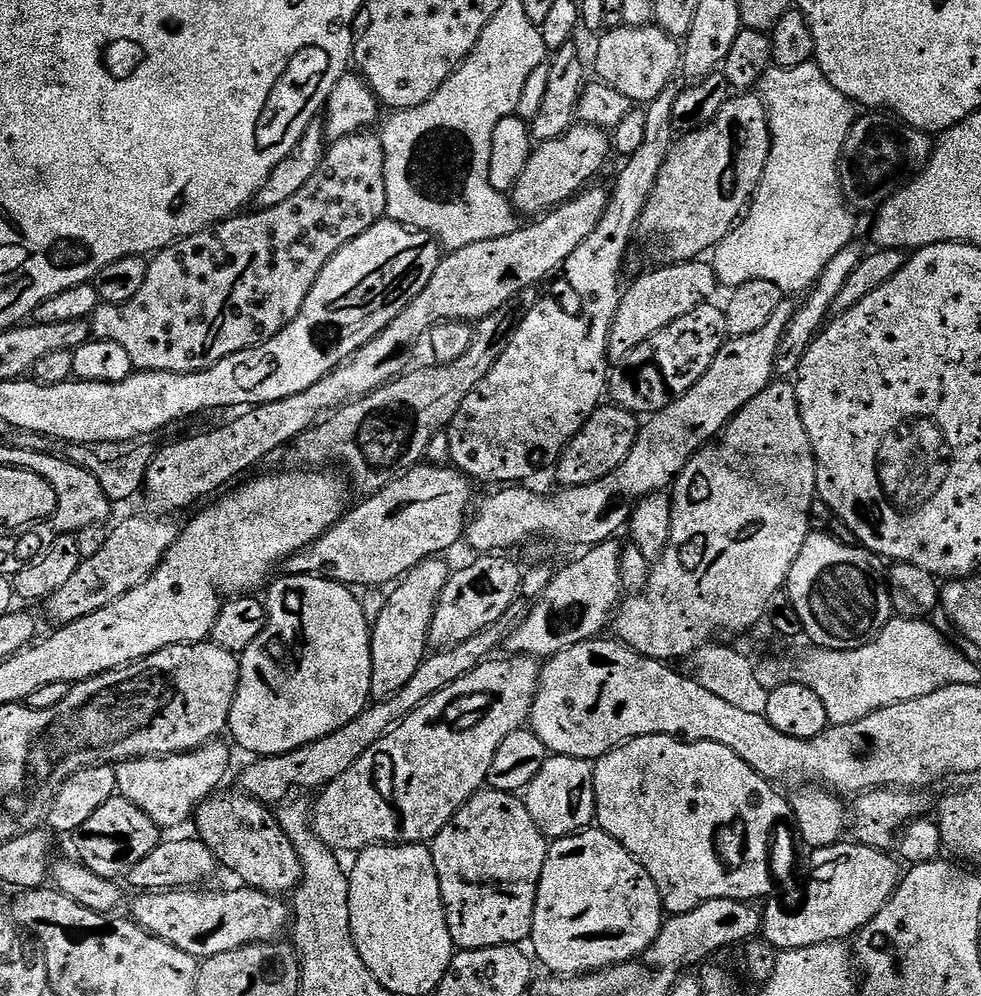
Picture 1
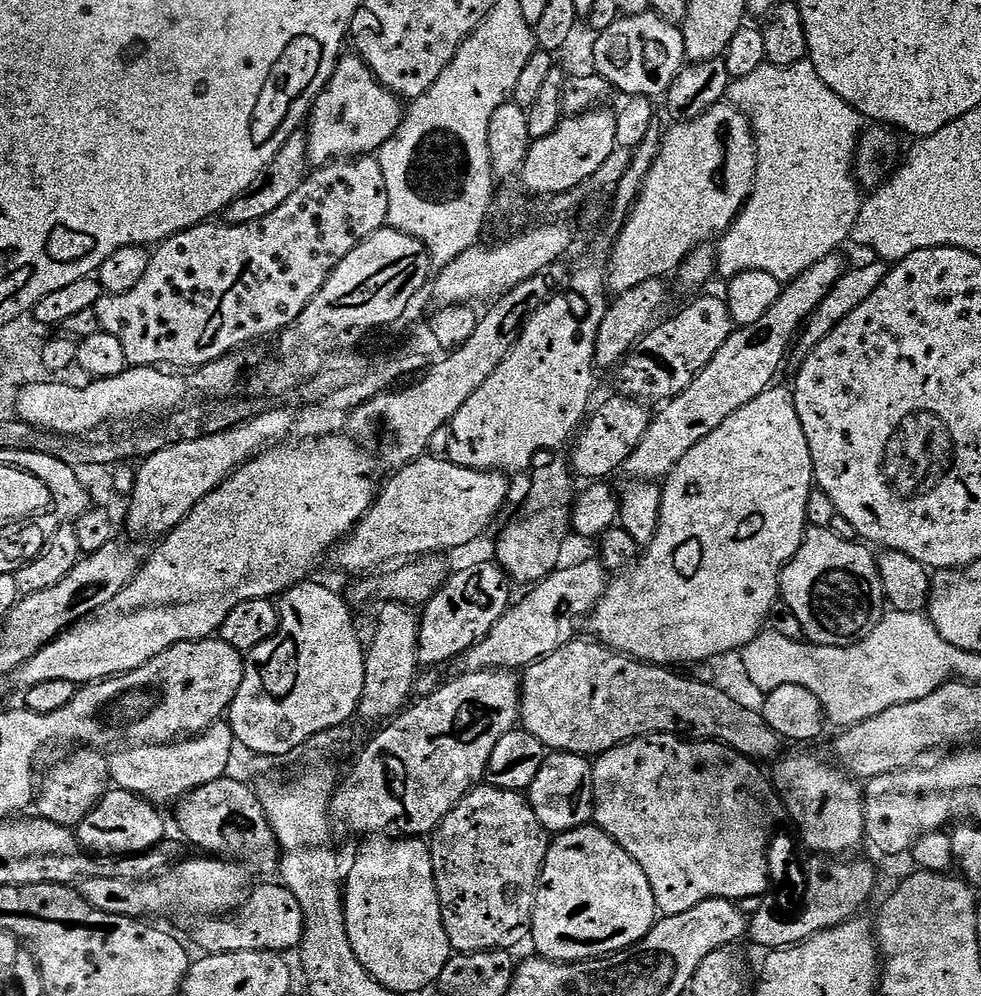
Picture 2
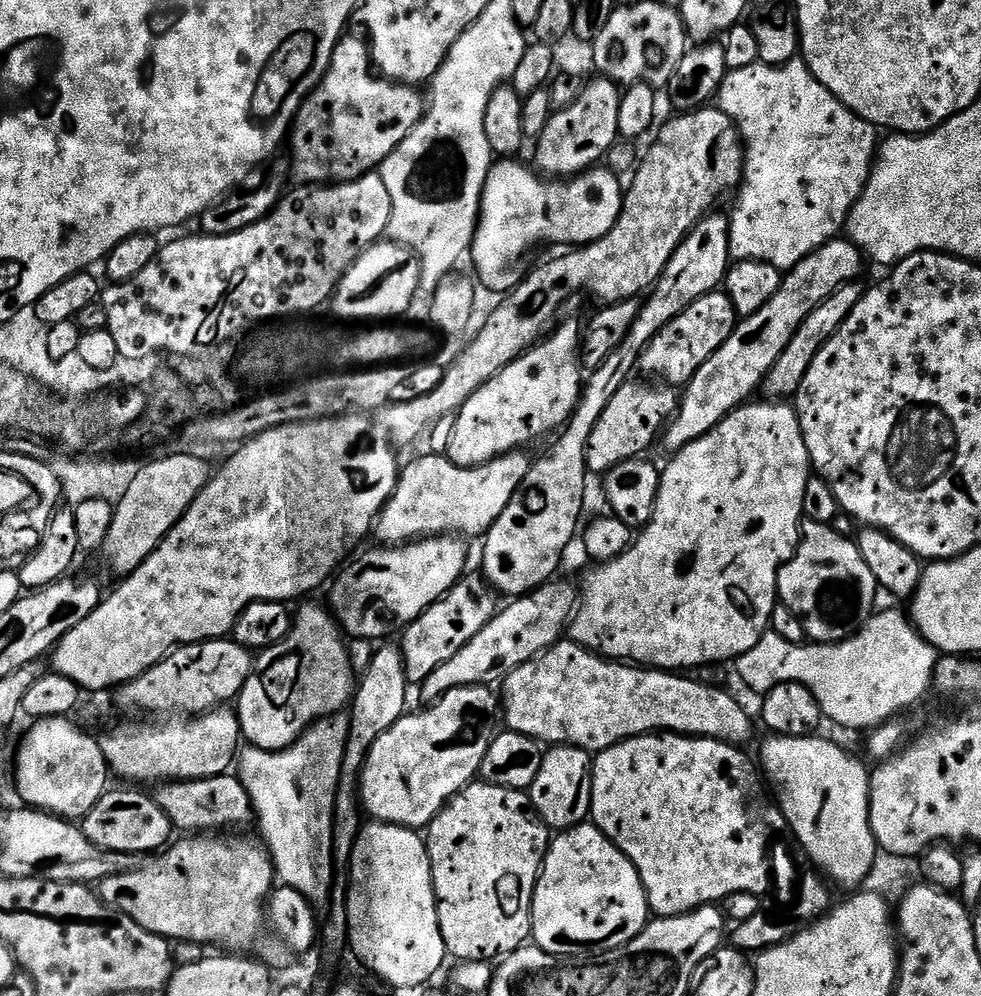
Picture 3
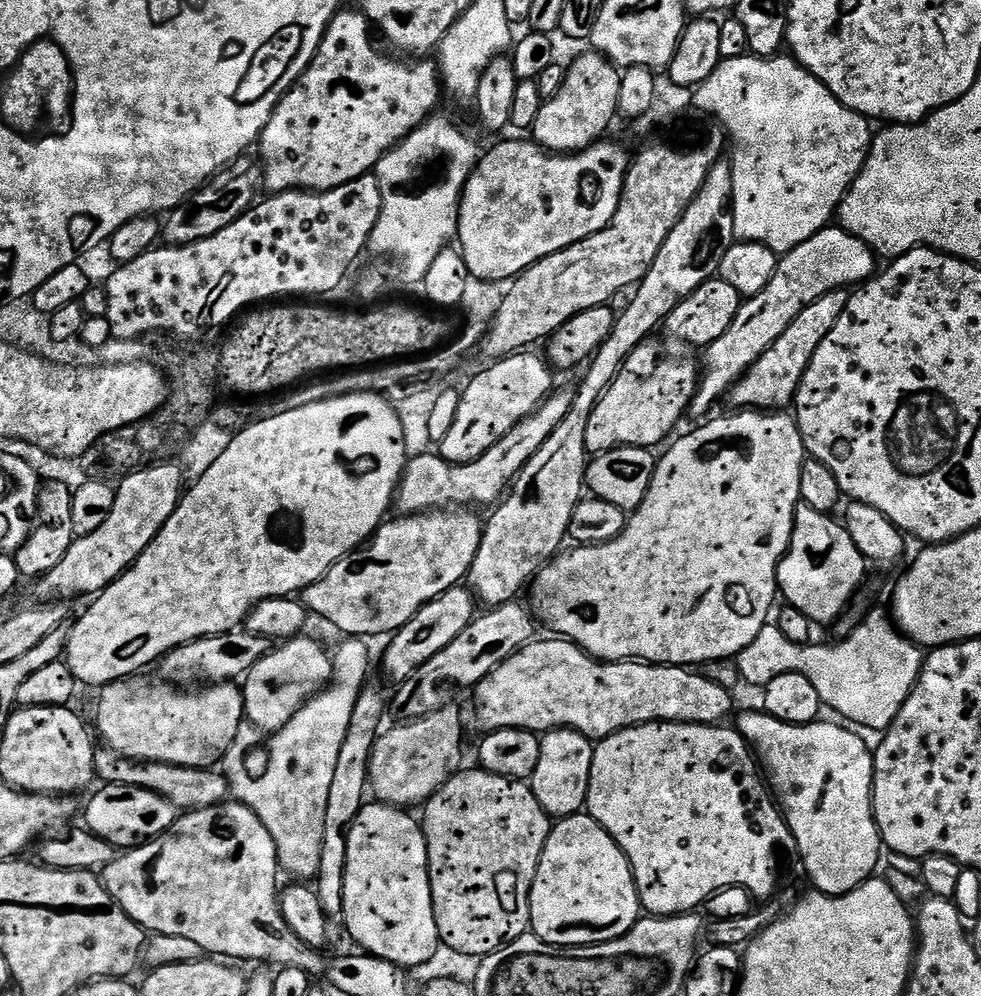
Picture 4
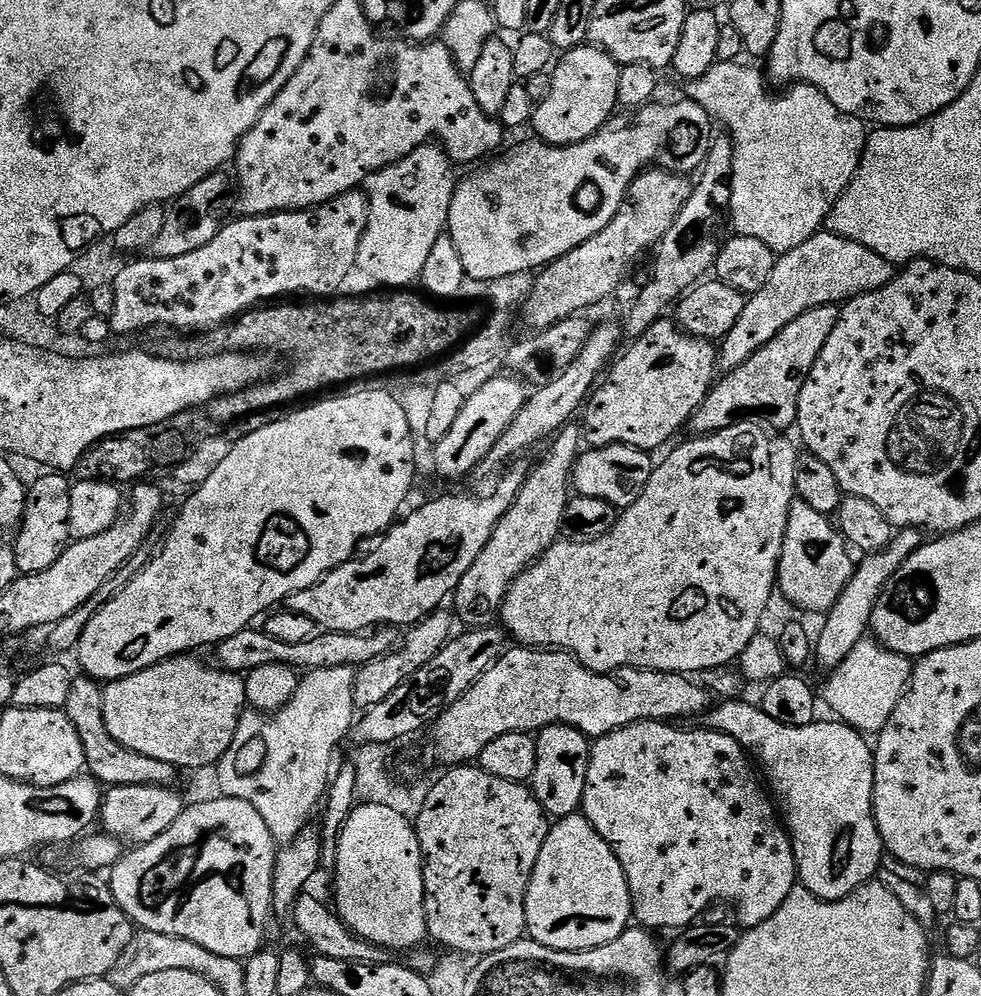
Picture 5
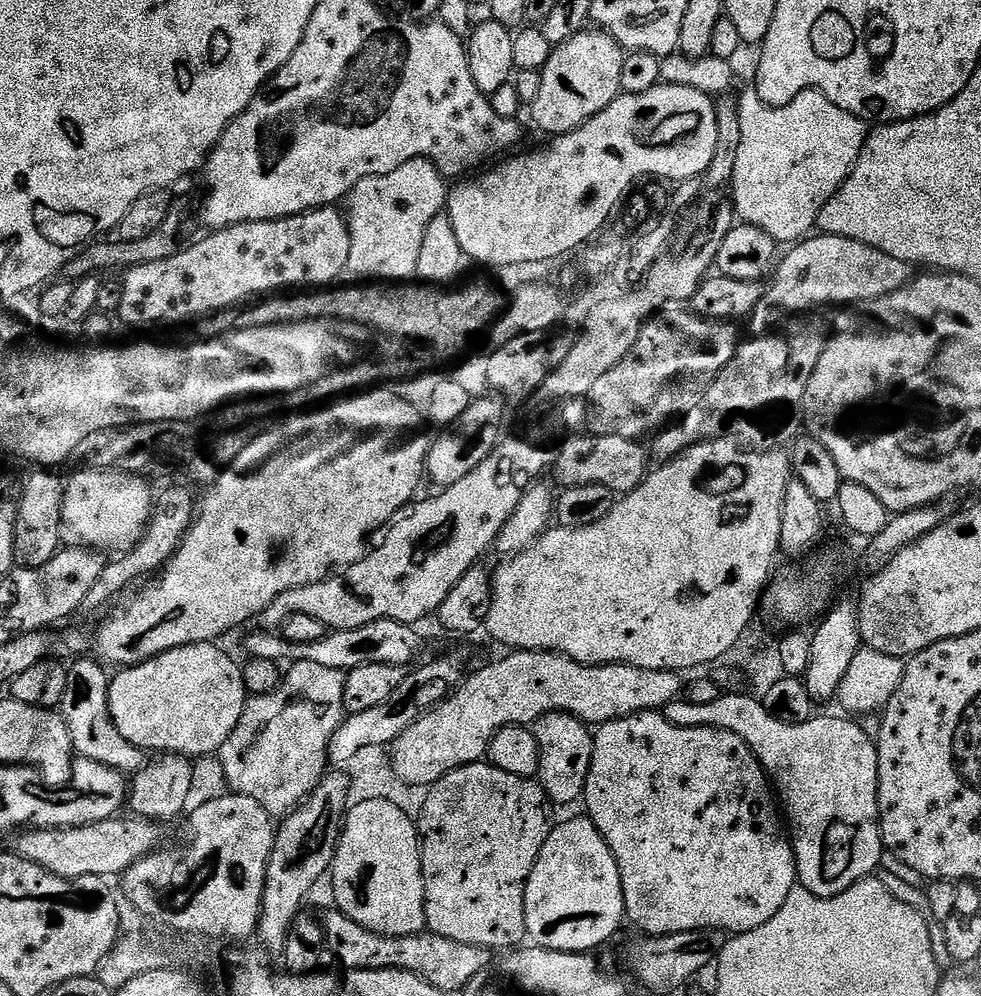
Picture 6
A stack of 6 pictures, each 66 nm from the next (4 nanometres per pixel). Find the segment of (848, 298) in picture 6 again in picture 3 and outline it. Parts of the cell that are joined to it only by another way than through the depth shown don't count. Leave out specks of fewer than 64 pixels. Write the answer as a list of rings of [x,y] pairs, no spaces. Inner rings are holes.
[[[837,238],[802,258],[798,266],[787,269],[778,286],[778,294],[774,294],[758,314],[743,317],[730,338],[722,342],[710,359],[702,362],[694,378],[688,381],[679,397],[675,416],[662,432],[662,444],[664,440],[669,453],[681,452],[687,444],[714,430],[714,426],[741,407],[751,397],[748,395],[763,385],[768,371],[774,362],[778,362],[782,350],[786,350],[790,338],[794,338],[804,319],[843,284],[853,283],[863,264],[866,260],[860,249],[847,238]]]

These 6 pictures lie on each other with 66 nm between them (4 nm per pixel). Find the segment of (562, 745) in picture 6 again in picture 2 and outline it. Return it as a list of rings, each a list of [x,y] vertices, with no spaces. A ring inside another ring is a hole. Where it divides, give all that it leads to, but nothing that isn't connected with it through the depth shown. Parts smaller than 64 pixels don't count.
[[[553,751],[544,759],[542,770],[538,770],[538,778],[534,778],[526,795],[532,802],[538,822],[549,833],[559,834],[585,827],[594,816],[592,764],[589,757],[577,756],[574,752]]]

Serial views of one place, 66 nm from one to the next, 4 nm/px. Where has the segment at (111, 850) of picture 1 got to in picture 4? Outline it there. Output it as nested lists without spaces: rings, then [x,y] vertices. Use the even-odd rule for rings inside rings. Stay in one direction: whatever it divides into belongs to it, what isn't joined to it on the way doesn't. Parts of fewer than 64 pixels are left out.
[[[104,784],[101,789],[101,792],[91,793],[92,801],[85,812],[83,809],[82,820],[84,816],[85,822],[88,823],[85,824],[87,831],[117,850],[127,850],[155,841],[164,833],[171,832],[173,824],[178,819],[177,809],[150,790],[138,790],[134,786],[117,784]]]

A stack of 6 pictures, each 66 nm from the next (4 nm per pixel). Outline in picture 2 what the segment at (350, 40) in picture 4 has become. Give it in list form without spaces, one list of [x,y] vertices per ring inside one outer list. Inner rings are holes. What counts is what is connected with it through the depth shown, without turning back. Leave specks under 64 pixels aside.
[[[351,55],[336,65],[330,82],[312,104],[306,121],[309,165],[323,166],[341,158],[379,153],[406,115],[401,97],[381,86],[359,55]]]

